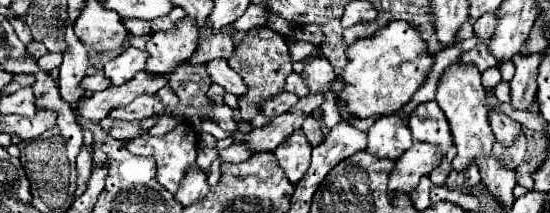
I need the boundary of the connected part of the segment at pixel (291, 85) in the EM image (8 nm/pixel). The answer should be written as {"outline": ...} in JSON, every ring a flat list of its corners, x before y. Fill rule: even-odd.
{"outline":[[291,73,285,81,285,91,289,93,295,93,299,97,305,97,309,95,309,89,305,89,305,81,301,81,301,75,299,73]]}

